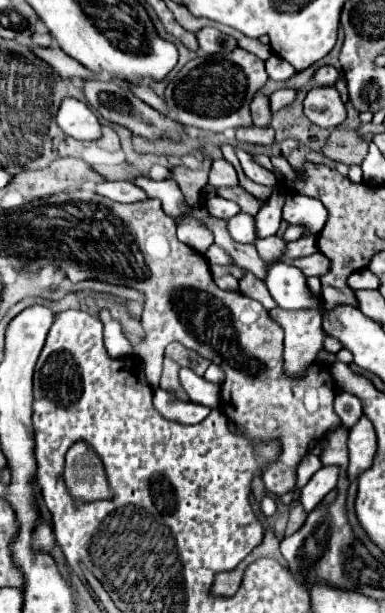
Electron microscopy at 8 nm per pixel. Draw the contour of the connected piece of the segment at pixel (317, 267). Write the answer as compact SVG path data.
M313 253L313 255L307 255L307 257L293 259L291 265L301 269L305 277L313 277L313 275L321 277L329 269L329 259L325 259L325 255L321 255L321 253Z

